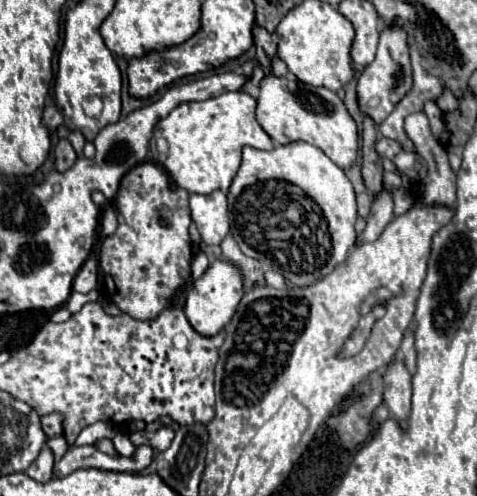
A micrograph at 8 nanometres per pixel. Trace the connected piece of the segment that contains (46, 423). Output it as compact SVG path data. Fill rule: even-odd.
M47 414L47 416L43 416L41 418L41 426L43 426L43 432L49 438L63 434L63 418L59 418L59 414Z

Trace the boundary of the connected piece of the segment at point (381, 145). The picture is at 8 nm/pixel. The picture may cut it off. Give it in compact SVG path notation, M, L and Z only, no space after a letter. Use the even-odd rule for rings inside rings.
M379 138L377 140L377 144L375 144L375 150L377 150L377 154L381 156L381 158L395 158L395 154L399 154L401 152L401 146L399 146L399 142L395 142L395 140L389 140L389 138Z

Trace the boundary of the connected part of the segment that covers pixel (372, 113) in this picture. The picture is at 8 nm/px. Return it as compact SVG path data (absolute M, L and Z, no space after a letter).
M385 28L381 32L381 40L379 40L379 50L375 60L371 62L371 66L367 66L359 80L357 80L357 104L359 104L359 112L363 116L369 116L375 126L379 126L387 114L391 114L391 110L395 108L395 104L399 102L399 98L403 98L403 94L407 94L407 90L411 90L411 62L409 62L409 46L407 46L407 32L403 28Z

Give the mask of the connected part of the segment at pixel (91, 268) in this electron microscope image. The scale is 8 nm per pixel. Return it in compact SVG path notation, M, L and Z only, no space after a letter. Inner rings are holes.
M89 256L87 262L81 266L81 270L77 272L75 280L73 280L73 290L75 292L91 292L93 288L97 288L97 274L99 274L99 264L95 256Z

